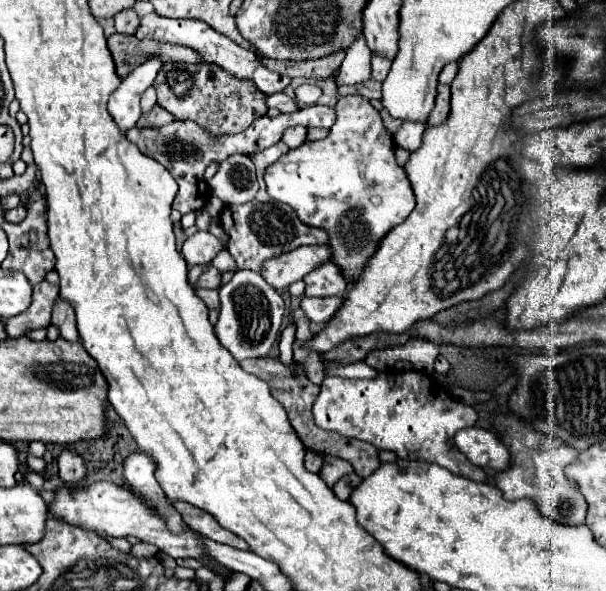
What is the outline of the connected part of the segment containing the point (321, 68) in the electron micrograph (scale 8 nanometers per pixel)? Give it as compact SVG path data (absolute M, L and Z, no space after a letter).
M343 51L319 57L319 59L311 59L311 61L275 61L267 57L261 57L261 61L265 61L267 69L273 69L275 73L281 73L287 77L325 79L325 77L331 77L333 71L341 65Z

